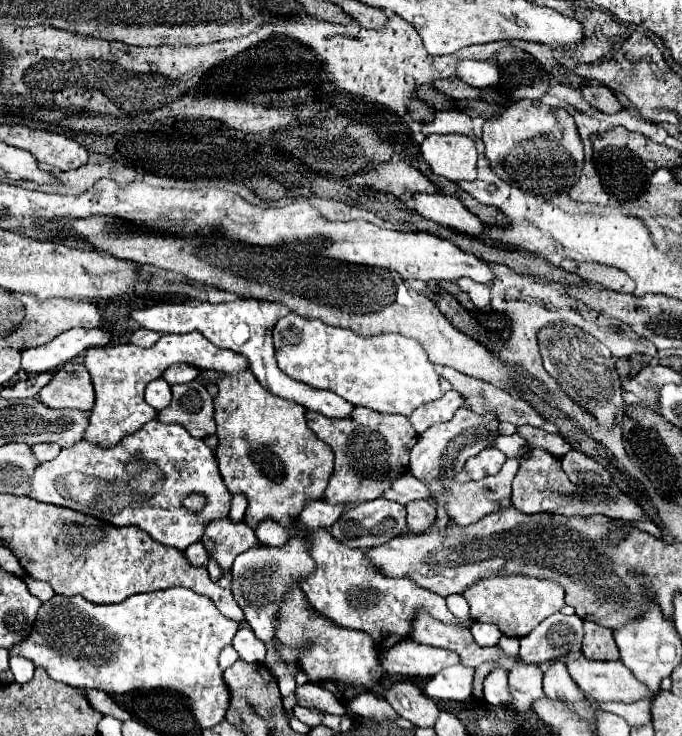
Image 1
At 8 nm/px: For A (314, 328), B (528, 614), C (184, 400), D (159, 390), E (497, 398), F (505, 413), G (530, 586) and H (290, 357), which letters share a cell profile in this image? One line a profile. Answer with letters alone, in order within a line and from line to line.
A H
B G
C
D
E F

